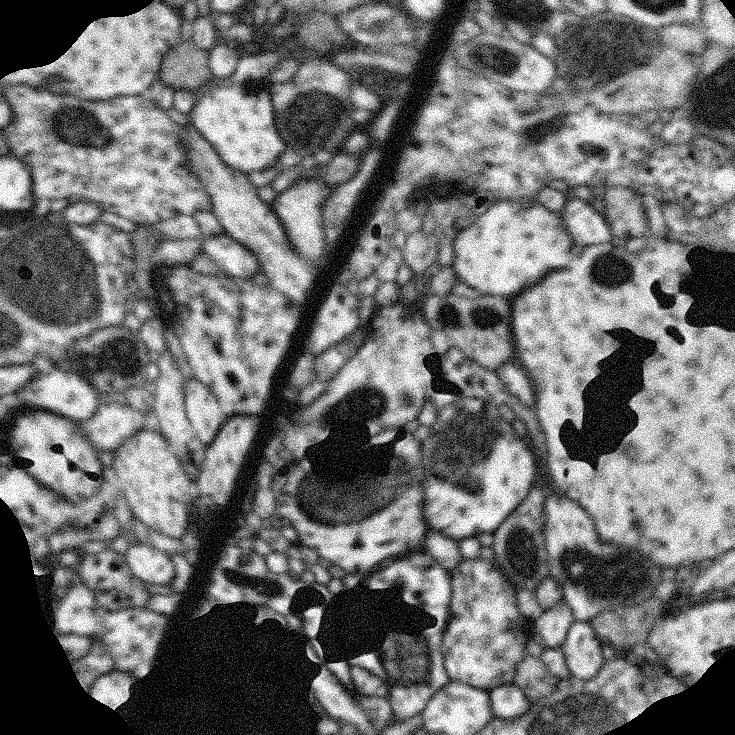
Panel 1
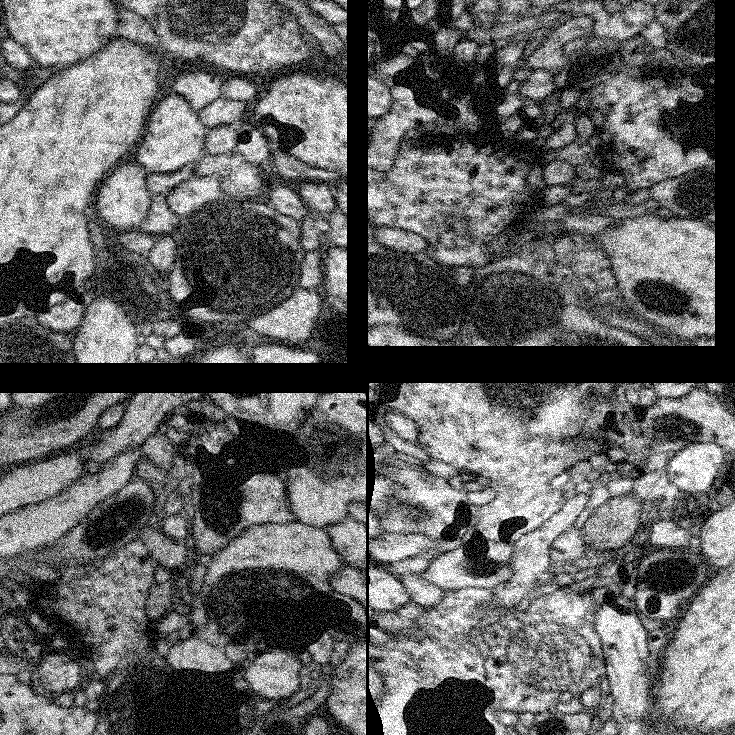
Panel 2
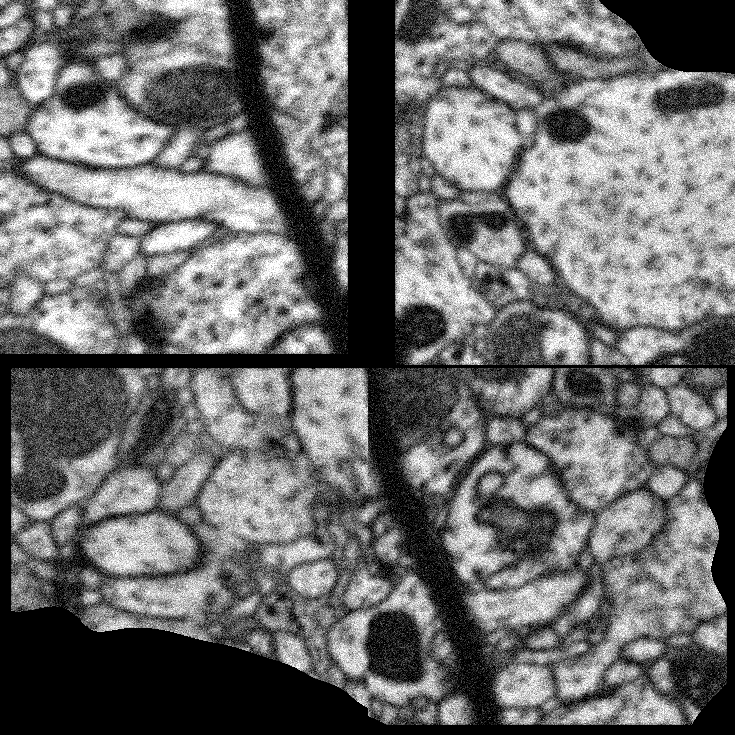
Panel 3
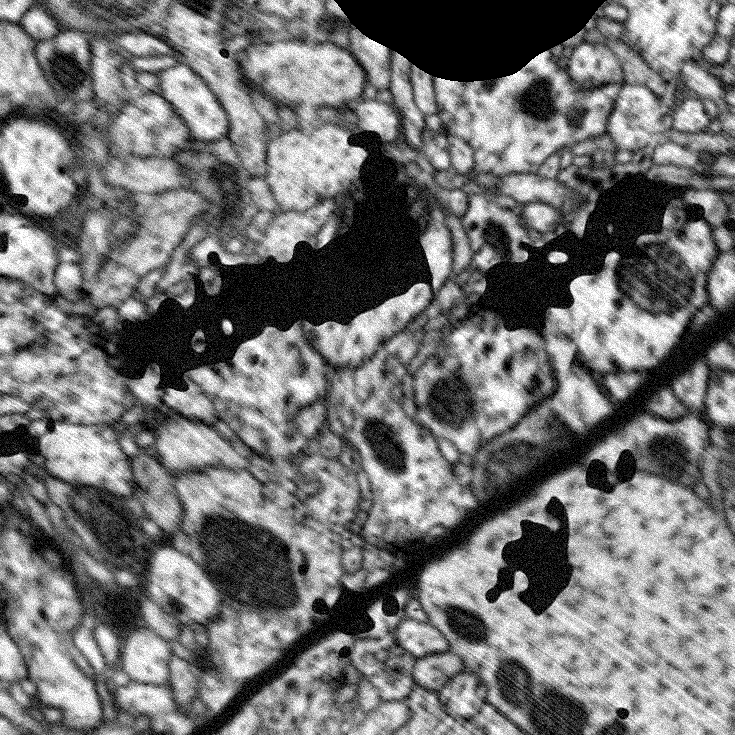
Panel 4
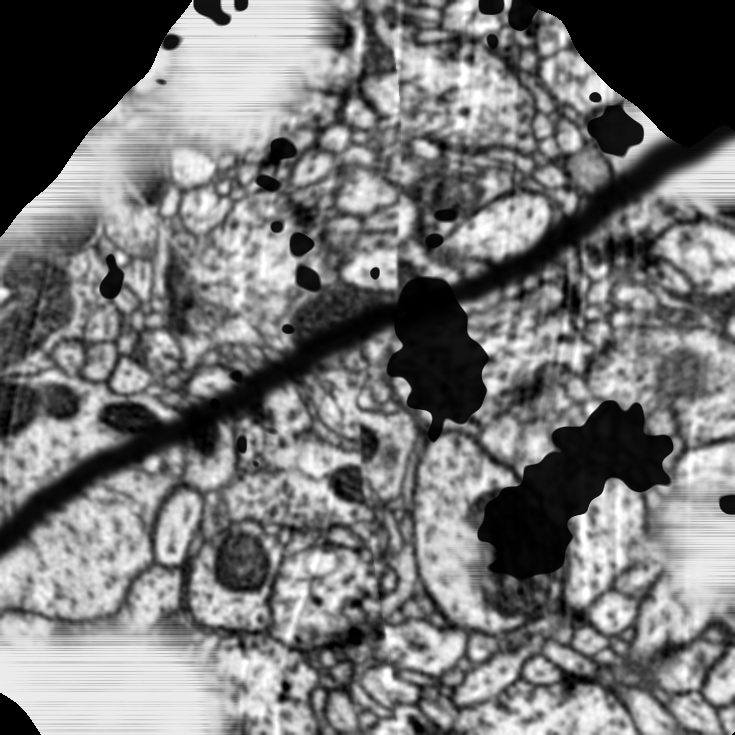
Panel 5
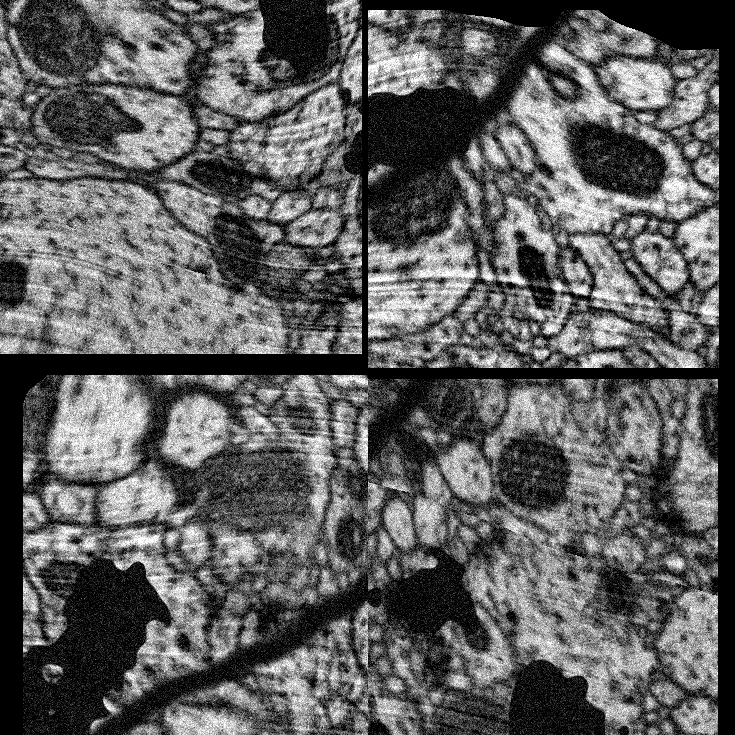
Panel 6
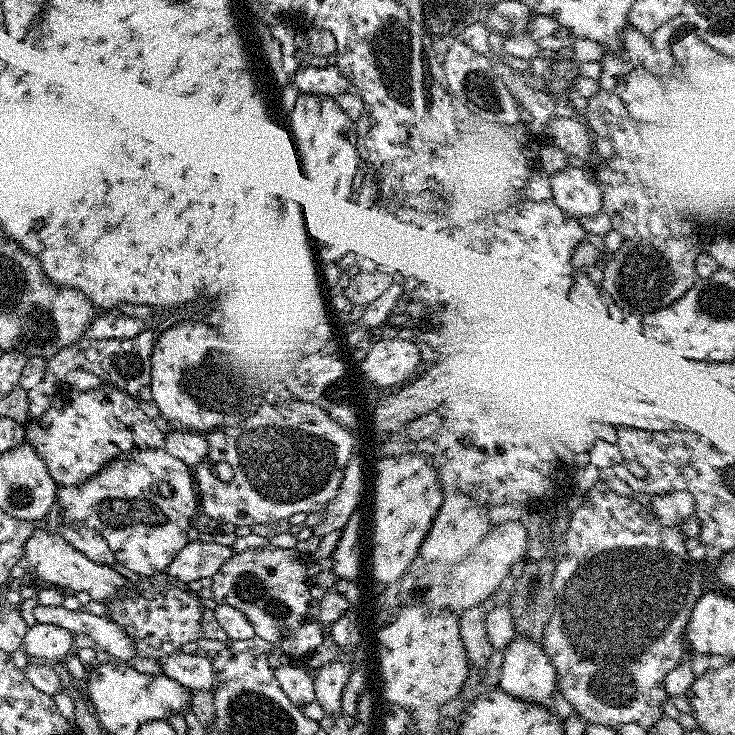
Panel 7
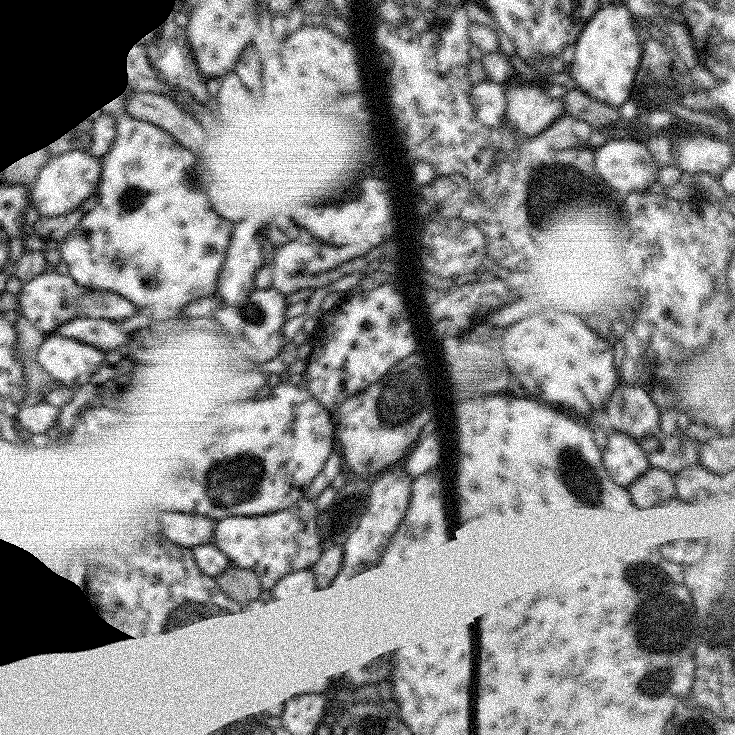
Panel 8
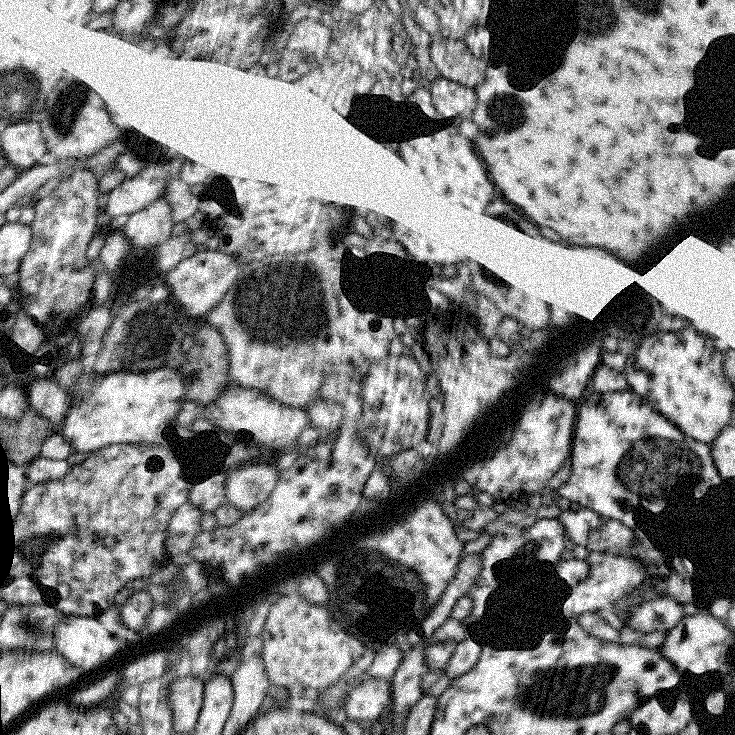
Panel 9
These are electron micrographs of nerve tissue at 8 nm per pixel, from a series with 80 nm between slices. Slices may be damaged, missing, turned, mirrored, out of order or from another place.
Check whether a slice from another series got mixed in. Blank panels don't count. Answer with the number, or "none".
2

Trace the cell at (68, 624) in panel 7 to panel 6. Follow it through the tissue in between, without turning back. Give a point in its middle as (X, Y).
(661, 257)

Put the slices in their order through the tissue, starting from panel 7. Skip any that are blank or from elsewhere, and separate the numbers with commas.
7, 3, 1, 6, 9, 4, 8, 5

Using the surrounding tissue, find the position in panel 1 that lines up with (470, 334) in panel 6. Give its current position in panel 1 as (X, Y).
(275, 518)

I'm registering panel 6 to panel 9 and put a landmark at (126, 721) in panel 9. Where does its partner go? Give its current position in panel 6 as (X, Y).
(261, 388)

